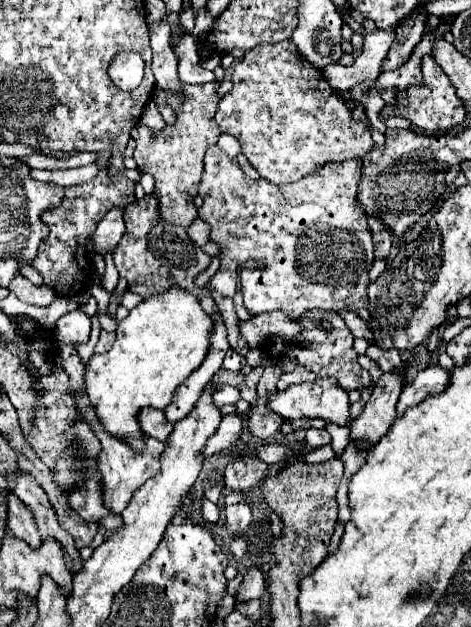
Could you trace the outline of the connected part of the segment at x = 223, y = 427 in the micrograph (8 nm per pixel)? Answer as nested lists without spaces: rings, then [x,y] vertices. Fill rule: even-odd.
[[[223,416],[217,432],[213,434],[213,438],[207,440],[205,452],[201,452],[201,456],[209,458],[209,456],[213,456],[213,454],[217,454],[221,450],[227,450],[235,442],[235,438],[241,434],[241,430],[243,430],[243,420],[241,418]]]

